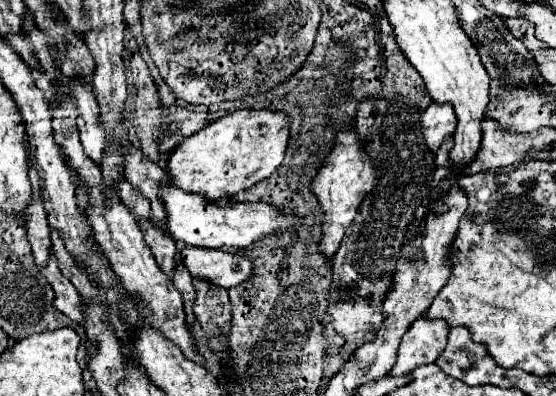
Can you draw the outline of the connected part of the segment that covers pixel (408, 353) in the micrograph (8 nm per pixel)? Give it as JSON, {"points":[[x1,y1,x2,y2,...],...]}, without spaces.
{"points":[[427,317,413,321,399,345,399,357,395,361,395,369,391,369,391,375,407,375,419,365,435,363,447,345,447,335,449,327,445,321,431,321]]}

